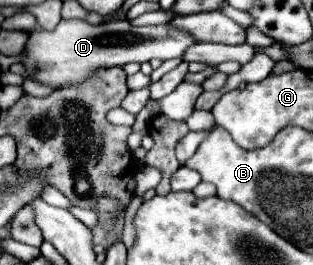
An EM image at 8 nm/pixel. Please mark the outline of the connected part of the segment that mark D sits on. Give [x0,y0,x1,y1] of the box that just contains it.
[24,20,196,88]

